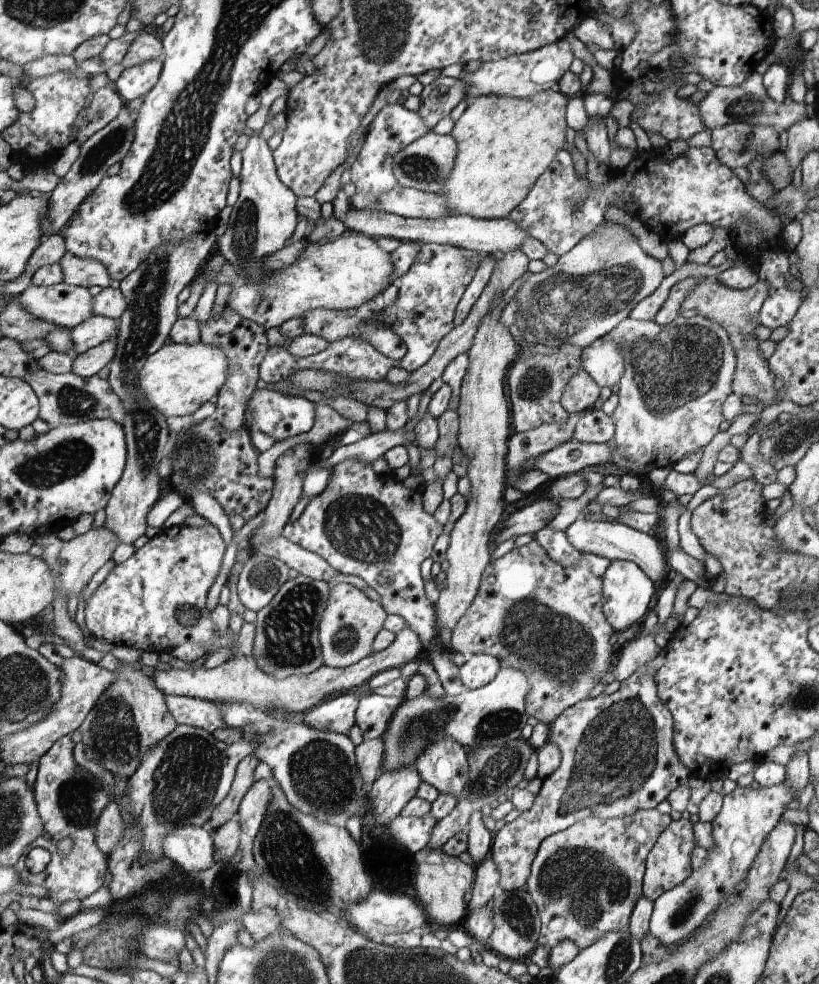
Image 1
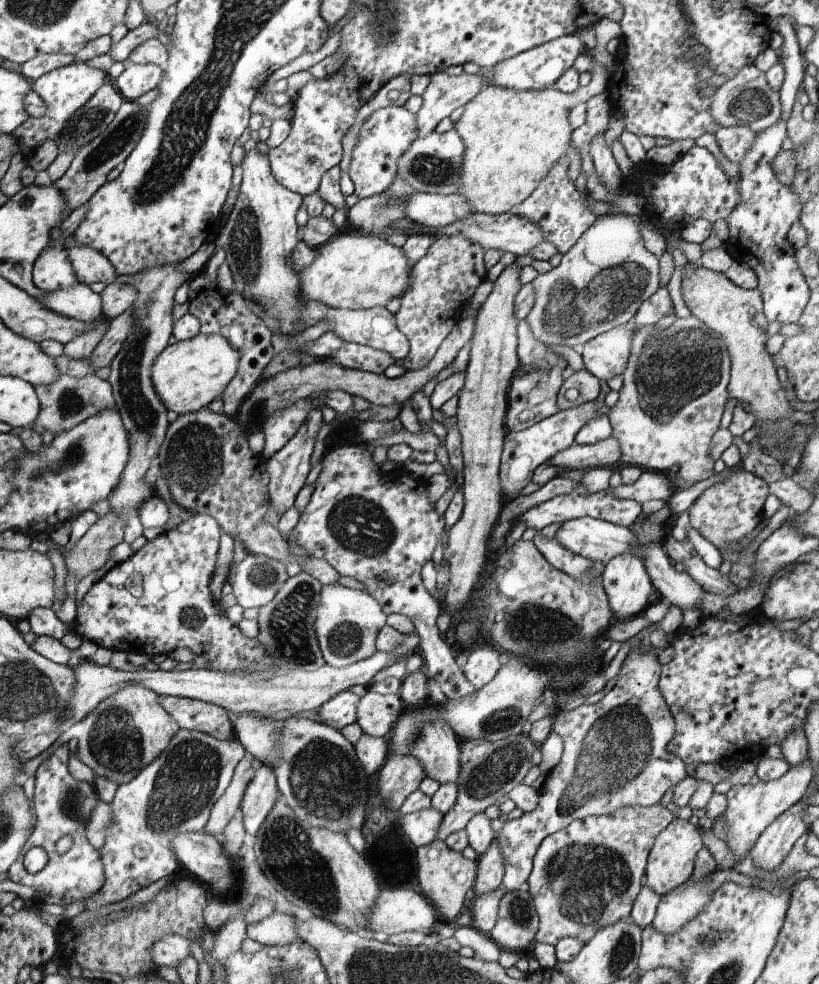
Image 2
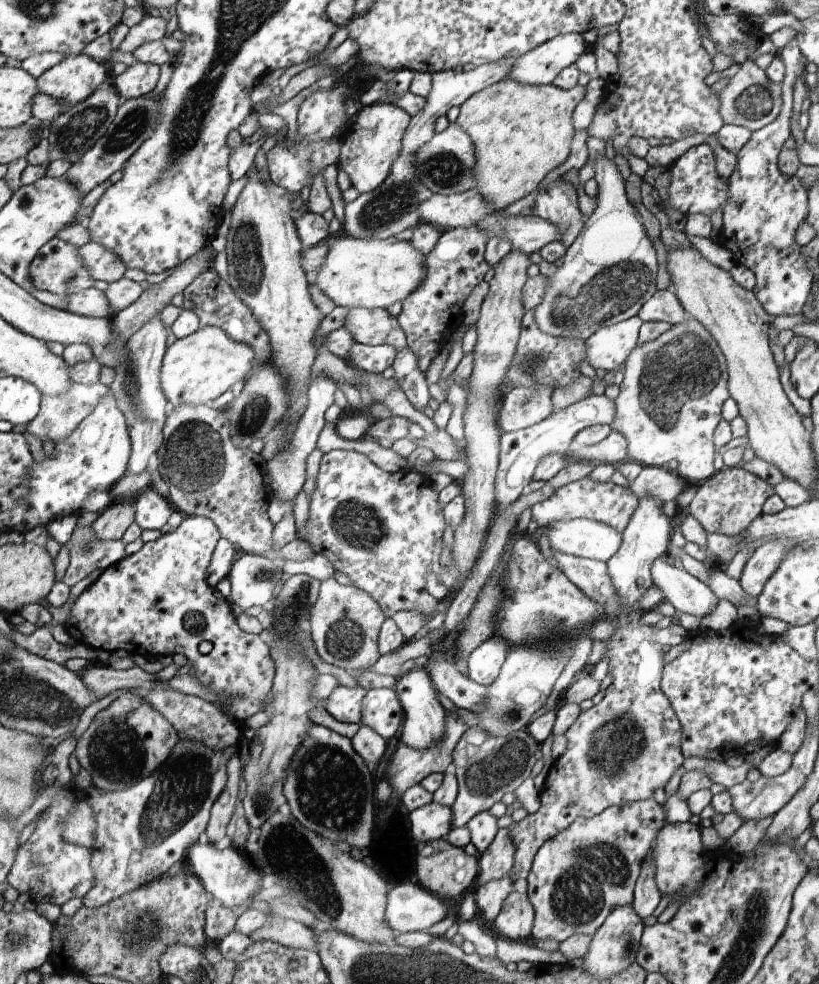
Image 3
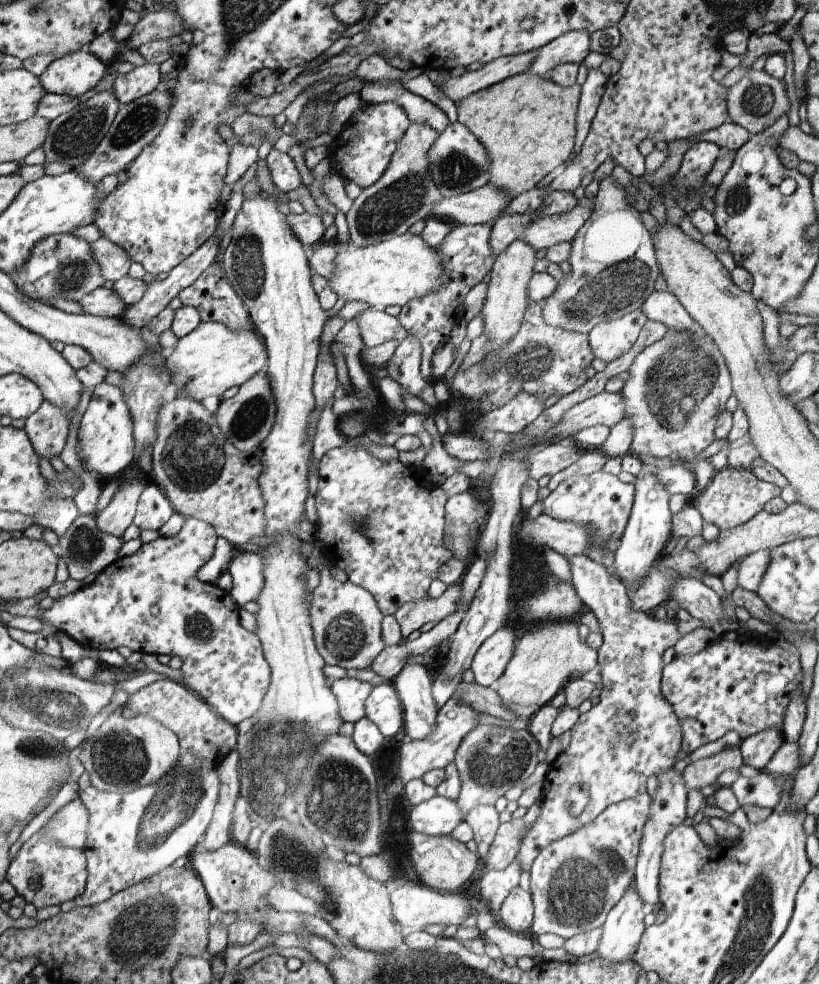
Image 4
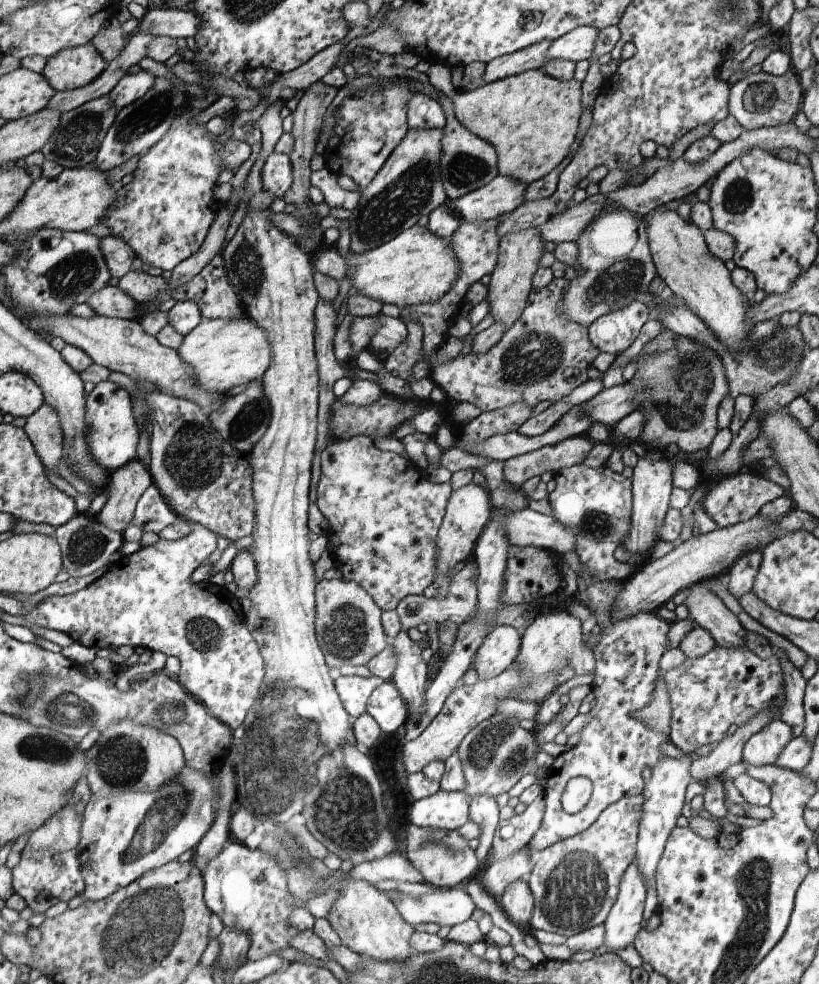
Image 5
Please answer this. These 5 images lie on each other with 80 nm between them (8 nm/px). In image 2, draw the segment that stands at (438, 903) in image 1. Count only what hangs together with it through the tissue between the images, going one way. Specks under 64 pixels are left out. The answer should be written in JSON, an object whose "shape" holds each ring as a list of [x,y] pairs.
{"shape":[[[438,839],[416,849],[416,862],[422,894],[437,908],[439,921],[447,923],[447,920],[454,920],[462,912],[466,892],[476,880],[476,864],[473,860],[466,860],[460,851],[452,850],[446,842]]]}

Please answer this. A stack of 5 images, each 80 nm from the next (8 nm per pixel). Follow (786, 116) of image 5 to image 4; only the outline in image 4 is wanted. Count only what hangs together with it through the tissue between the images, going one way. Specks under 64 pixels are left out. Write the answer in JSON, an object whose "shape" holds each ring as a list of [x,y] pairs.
{"shape":[[[751,68],[738,83],[728,88],[726,106],[730,114],[728,120],[746,127],[751,135],[757,135],[772,126],[782,115],[786,115],[790,106],[785,83],[770,76],[764,69],[757,71]]]}

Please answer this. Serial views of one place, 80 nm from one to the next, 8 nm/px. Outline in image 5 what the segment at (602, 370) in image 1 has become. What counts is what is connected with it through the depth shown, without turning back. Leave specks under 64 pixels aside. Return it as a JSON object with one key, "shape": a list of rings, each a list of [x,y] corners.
{"shape":[[[642,300],[614,313],[606,313],[591,324],[592,342],[600,352],[610,352],[616,356],[633,344],[650,318],[650,310]]]}

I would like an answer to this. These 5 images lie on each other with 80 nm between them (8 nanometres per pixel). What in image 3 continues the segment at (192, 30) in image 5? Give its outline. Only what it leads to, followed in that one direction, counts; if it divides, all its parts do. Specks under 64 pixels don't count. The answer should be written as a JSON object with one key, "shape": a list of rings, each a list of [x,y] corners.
{"shape":[[[146,13],[145,17],[129,28],[129,32],[119,46],[122,52],[134,52],[141,44],[150,41],[161,41],[164,36],[168,36],[170,32],[166,29],[166,25],[173,20],[168,20],[160,16],[153,16]]]}

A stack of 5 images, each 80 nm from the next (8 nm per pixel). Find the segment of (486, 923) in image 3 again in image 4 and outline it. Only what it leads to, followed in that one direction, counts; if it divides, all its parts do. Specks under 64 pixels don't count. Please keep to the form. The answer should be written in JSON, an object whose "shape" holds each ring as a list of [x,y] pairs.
{"shape":[[[514,859],[505,869],[490,869],[484,871],[480,880],[479,896],[484,899],[486,906],[493,915],[499,911],[502,901],[508,893],[518,886],[520,875],[523,873],[519,860]]]}

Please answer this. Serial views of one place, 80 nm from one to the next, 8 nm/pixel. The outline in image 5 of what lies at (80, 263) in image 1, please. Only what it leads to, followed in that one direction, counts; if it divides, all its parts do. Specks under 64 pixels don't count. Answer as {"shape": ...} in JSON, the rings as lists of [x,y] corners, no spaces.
{"shape":[[[109,235],[101,240],[101,251],[114,278],[121,279],[130,271],[130,266],[136,258],[133,248],[116,235]]]}

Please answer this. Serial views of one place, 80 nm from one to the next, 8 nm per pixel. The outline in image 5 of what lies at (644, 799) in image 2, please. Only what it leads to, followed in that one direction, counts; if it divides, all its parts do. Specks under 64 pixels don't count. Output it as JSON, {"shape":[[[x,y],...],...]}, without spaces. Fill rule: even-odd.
{"shape":[[[583,566],[582,571],[589,584],[586,592],[594,606],[598,626],[604,630],[599,643],[593,649],[596,659],[593,672],[595,679],[590,686],[591,691],[596,693],[597,705],[587,715],[588,722],[580,731],[579,742],[556,757],[552,766],[545,772],[548,781],[542,790],[545,800],[543,821],[538,832],[526,846],[533,857],[555,842],[583,833],[612,803],[626,796],[642,795],[645,787],[642,770],[657,765],[664,757],[660,746],[669,740],[669,734],[646,728],[636,718],[636,712],[652,700],[660,672],[658,662],[662,654],[668,650],[667,634],[670,624],[664,622],[656,612],[638,613],[612,623],[609,612],[613,611],[613,600],[619,593],[620,582],[594,581],[587,567]],[[576,777],[589,778],[593,784],[593,794],[590,805],[571,815],[564,812],[561,796],[567,782]]]}

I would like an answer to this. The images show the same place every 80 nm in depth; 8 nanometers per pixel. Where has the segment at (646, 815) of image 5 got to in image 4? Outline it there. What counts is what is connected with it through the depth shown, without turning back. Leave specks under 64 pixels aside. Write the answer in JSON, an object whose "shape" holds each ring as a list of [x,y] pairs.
{"shape":[[[672,768],[670,772],[658,778],[658,783],[655,797],[652,797],[650,820],[644,828],[642,846],[640,846],[638,862],[635,866],[634,884],[643,898],[646,911],[659,902],[659,868],[664,850],[664,839],[673,828],[682,825],[687,817],[687,788],[682,774],[678,774]]]}

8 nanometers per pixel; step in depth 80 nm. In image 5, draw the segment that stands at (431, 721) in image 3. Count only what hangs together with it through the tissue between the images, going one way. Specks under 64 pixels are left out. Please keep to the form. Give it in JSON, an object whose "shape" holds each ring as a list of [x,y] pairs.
{"shape":[[[401,629],[390,642],[397,658],[390,680],[405,700],[409,716],[419,713],[428,688],[428,665],[422,659],[423,648],[410,638],[406,629]]]}

